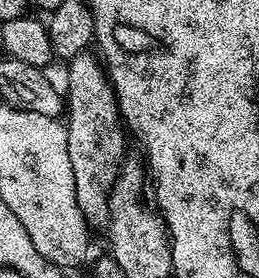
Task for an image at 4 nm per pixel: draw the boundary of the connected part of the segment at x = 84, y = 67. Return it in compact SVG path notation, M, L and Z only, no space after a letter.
M93 51L79 53L67 61L67 67L69 67L69 70L65 73L65 85L63 84L63 100L65 102L67 116L64 118L63 124L67 131L67 155L71 159L71 175L75 175L75 199L79 203L79 211L83 215L86 225L90 227L96 227L96 225L105 227L109 224L109 196L113 190L113 184L117 178L117 173L121 170L121 166L127 157L127 154L125 154L125 137L127 141L127 130L122 122L121 112L117 106L117 96L113 91L113 84L109 82L108 72L103 68L98 54Z

